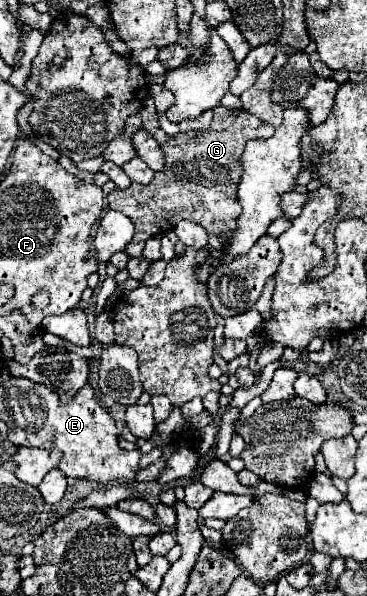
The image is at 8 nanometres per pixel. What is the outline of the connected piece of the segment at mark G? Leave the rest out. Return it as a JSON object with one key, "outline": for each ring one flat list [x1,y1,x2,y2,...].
{"outline":[[151,96,139,114,143,128,153,134,165,152,165,168,157,172,147,186,131,184,127,190,113,190,107,196,109,208,127,214,135,224,135,238,125,252,129,256,141,256,141,250,149,238,173,230,179,220,193,220,205,226,209,234,221,234,225,230,233,232,233,226,237,226,237,216,241,214,241,206,237,206,237,182,241,180,239,158,243,148,249,140,269,138,275,128,245,110,219,106,213,110,215,118,211,128,169,136,159,128]]}

